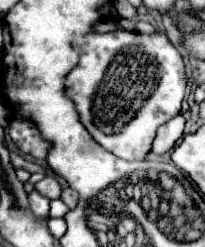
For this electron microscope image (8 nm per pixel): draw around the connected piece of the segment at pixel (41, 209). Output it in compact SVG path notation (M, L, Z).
M33 190L29 194L29 202L31 202L31 210L37 214L37 216L45 216L49 214L49 200L45 196L41 196L37 190Z

